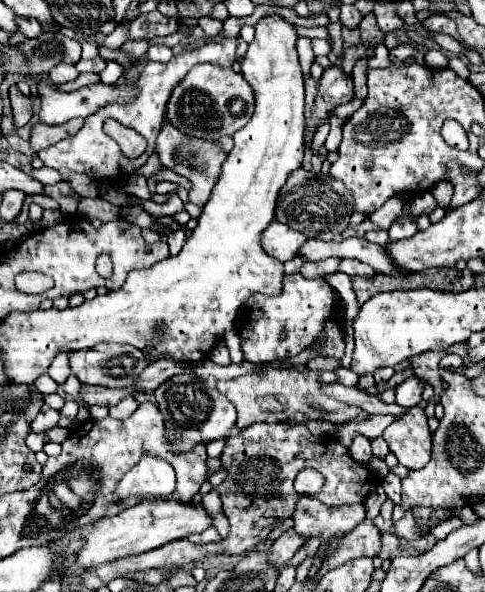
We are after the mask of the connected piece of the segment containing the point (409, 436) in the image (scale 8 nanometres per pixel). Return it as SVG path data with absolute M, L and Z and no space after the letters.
M412 407L386 427L384 439L400 465L410 469L424 467L431 458L432 433L422 409Z

